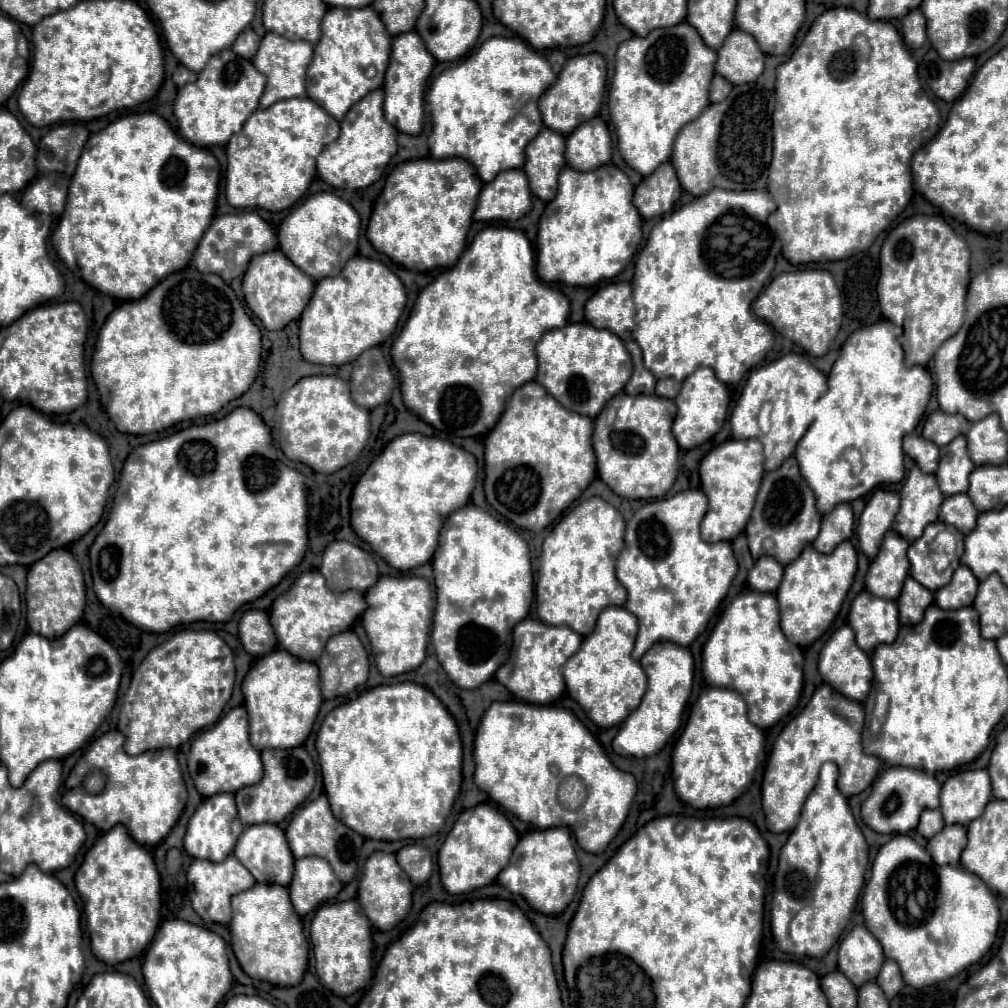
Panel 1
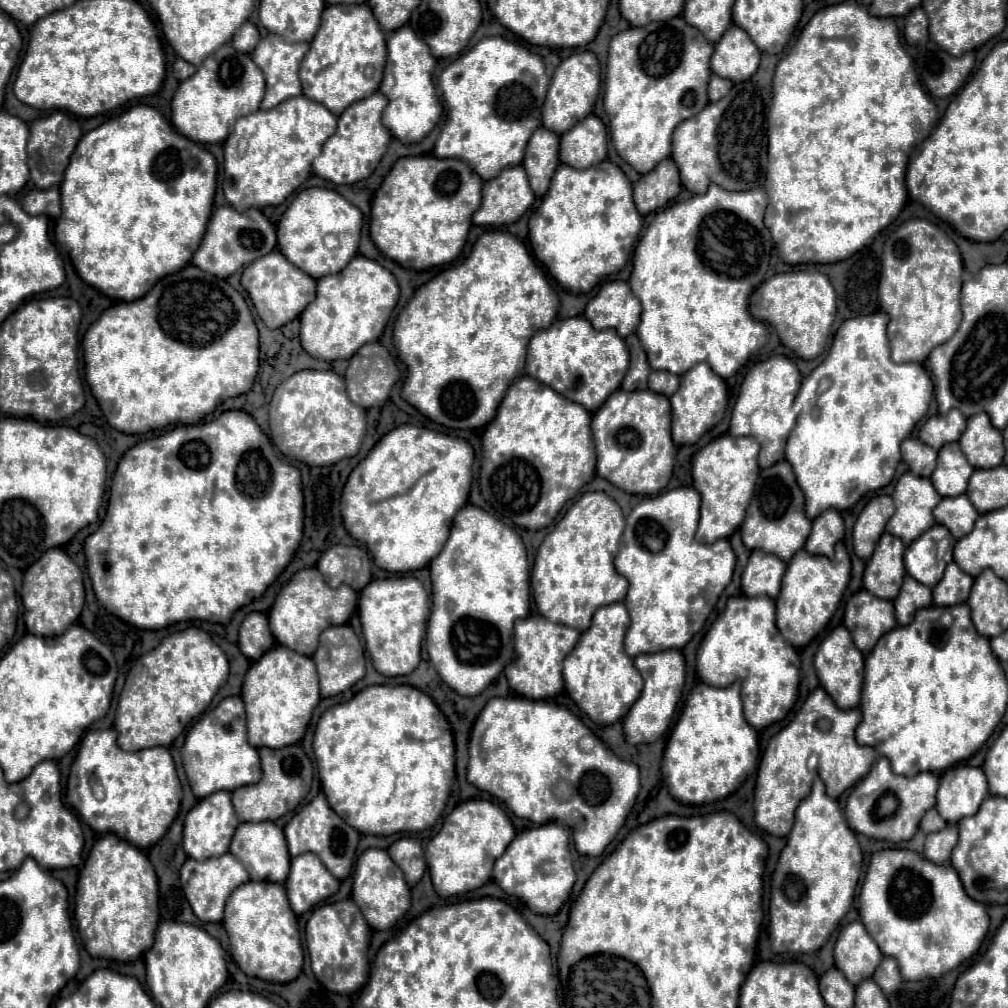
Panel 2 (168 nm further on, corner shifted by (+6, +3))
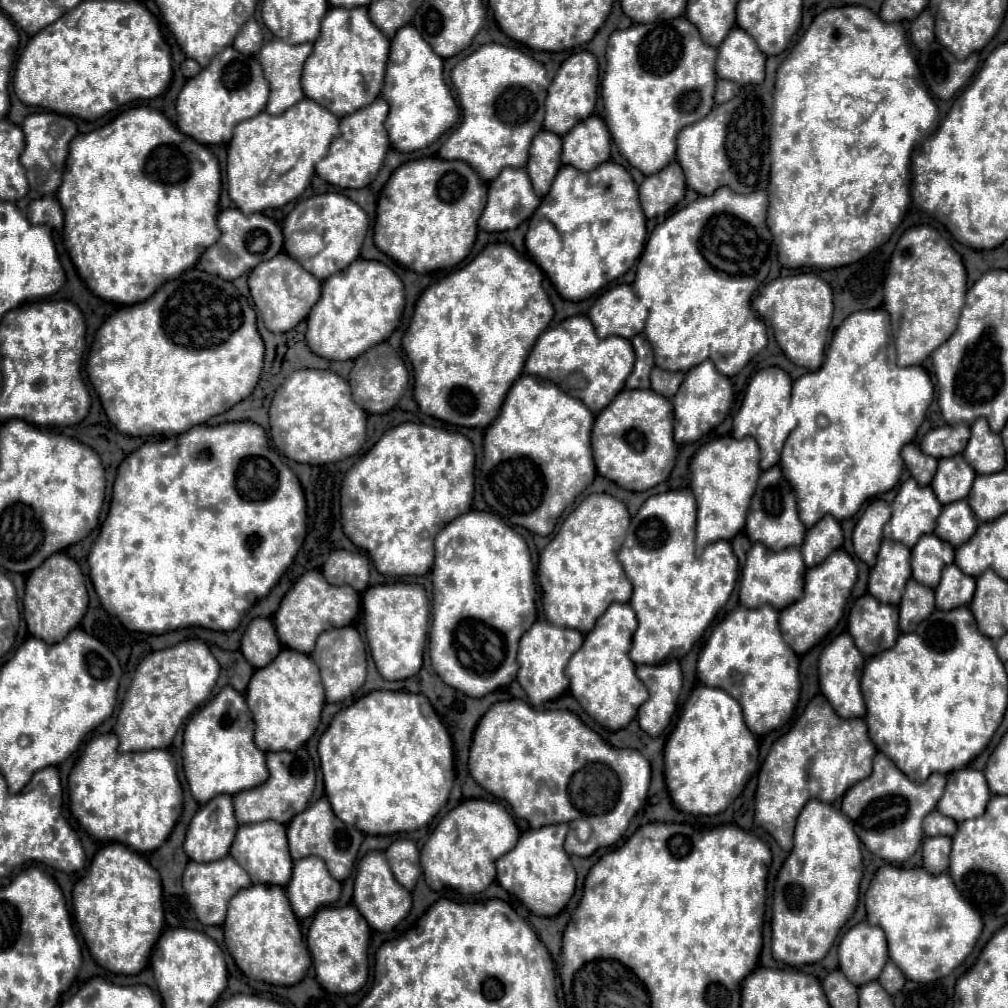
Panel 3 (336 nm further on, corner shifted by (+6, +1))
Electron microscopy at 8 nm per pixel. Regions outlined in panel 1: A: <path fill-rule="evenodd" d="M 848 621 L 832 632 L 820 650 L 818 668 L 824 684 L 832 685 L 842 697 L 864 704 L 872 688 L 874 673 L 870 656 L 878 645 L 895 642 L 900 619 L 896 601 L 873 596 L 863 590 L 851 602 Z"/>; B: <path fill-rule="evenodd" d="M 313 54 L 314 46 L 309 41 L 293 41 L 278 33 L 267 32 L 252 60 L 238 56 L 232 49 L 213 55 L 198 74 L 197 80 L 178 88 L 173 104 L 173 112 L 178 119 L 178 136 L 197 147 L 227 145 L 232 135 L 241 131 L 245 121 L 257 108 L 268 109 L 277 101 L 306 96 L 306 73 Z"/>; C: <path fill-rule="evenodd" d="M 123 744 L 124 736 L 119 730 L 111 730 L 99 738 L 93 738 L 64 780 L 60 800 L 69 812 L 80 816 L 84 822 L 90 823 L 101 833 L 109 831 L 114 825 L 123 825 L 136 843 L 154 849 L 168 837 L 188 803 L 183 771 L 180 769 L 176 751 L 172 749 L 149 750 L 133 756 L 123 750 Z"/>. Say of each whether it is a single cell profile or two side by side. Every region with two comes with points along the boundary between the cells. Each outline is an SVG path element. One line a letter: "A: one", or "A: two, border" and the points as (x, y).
A: two, border (847, 623), (854, 632), (855, 642), (869, 656)
B: two, border (252, 60), (252, 64), (265, 78), (263, 92), (259, 100), (260, 107)
C: one

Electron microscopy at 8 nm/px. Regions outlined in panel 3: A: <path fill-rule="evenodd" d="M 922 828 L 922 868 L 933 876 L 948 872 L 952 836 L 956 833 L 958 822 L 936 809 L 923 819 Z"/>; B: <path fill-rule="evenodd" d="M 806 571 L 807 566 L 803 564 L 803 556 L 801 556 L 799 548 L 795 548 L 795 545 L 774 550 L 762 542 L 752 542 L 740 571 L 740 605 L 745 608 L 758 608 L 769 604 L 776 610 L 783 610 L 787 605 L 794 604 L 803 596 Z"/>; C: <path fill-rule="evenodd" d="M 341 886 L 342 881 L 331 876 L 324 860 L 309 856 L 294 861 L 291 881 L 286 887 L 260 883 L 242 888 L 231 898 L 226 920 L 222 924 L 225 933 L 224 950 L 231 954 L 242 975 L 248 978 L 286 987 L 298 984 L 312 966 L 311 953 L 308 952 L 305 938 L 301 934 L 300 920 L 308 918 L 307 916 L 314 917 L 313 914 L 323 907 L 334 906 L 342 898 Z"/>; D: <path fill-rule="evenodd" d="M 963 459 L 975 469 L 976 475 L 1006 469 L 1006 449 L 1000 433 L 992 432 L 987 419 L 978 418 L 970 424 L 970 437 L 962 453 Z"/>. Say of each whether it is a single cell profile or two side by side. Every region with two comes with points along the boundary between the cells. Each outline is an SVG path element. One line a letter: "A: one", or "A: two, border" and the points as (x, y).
A: two, border (924, 837), (941, 834), (951, 837)
B: one
C: two, border (284, 887), (289, 905), (299, 920)
D: one

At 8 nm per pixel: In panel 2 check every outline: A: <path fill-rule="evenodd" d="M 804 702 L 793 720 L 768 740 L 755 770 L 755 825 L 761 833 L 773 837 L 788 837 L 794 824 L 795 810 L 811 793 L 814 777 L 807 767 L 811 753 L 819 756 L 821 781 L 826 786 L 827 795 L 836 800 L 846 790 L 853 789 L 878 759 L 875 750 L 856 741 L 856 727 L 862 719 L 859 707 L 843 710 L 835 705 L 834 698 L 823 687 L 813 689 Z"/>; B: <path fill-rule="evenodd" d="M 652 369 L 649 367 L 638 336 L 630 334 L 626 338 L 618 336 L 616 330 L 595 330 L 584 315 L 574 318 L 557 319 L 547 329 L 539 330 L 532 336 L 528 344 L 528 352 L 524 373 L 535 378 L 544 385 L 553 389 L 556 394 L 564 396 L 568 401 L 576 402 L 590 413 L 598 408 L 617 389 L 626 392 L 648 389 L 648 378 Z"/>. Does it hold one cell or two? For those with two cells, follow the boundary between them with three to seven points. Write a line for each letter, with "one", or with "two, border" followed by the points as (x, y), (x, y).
A: one
B: two, border (624, 338), (629, 353), (629, 363), (622, 377), (620, 388)

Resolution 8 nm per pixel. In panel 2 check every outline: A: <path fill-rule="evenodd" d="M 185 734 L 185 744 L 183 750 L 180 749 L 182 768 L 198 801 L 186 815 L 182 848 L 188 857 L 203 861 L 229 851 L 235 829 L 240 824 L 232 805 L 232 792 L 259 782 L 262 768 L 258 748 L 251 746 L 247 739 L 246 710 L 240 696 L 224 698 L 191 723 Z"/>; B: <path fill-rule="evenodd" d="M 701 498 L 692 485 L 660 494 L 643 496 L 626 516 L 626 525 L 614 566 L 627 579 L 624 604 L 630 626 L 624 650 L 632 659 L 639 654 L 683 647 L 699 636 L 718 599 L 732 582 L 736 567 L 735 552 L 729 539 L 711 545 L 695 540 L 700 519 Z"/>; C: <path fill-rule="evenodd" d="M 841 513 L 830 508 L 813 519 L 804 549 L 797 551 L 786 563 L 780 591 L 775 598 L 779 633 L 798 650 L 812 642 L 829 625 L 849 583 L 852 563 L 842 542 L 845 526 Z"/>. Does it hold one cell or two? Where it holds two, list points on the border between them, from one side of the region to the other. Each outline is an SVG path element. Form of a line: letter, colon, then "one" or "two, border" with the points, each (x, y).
A: two, border (231, 793), (221, 789), (198, 799)
B: one
C: two, border (841, 541), (834, 545), (833, 553), (830, 557), (810, 553), (804, 549)

